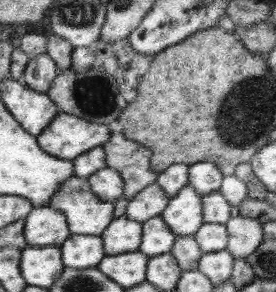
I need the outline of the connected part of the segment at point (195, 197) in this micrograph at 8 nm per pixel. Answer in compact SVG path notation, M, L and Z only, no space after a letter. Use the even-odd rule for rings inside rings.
M190 185L185 186L169 199L160 217L178 238L195 235L204 225L203 196Z

